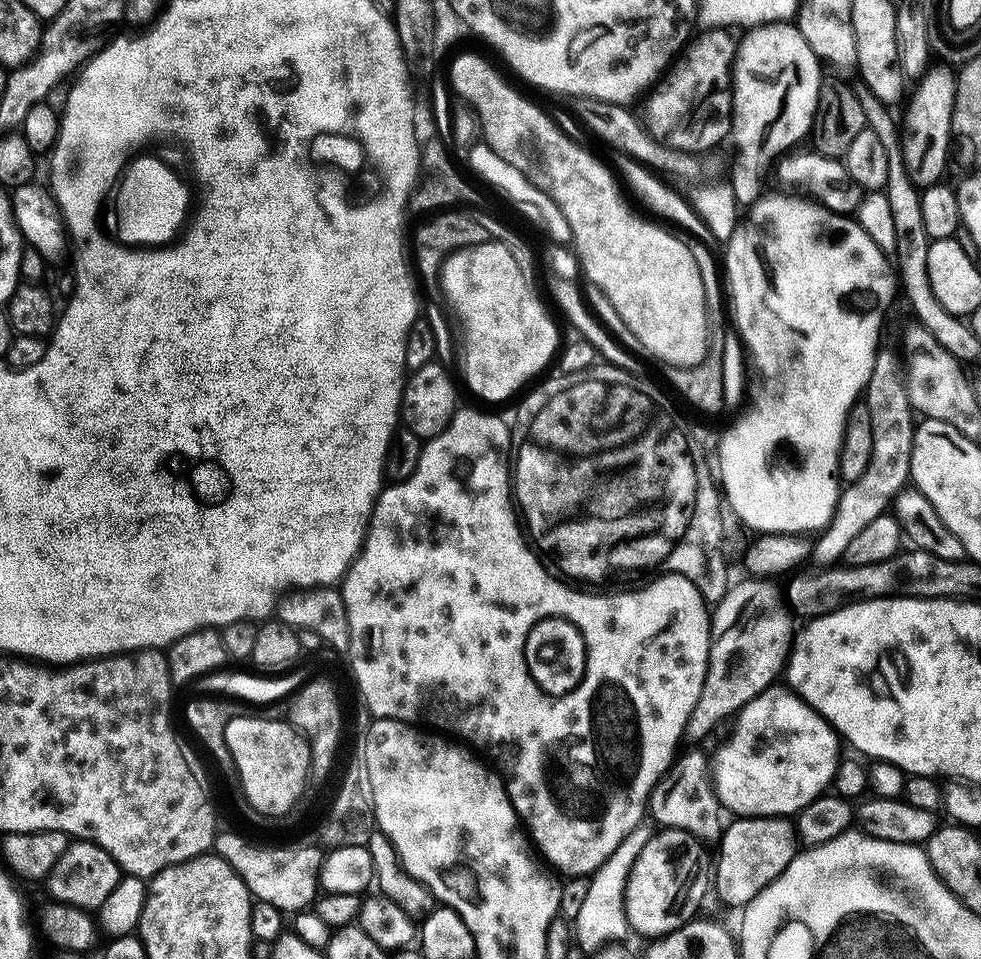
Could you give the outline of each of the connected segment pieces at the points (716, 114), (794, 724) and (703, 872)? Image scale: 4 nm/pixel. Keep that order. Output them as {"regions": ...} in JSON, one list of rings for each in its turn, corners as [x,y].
{"regions":[[[[704,28],[681,48],[679,56],[647,93],[642,123],[655,140],[673,150],[701,154],[707,148],[729,139],[732,131],[732,66],[736,58],[737,37],[726,28]]],[[[784,686],[768,687],[765,692],[753,698],[741,712],[736,713],[732,726],[728,741],[717,750],[716,757],[713,755],[710,760],[712,786],[716,789],[716,797],[720,799],[721,809],[728,811],[729,808],[733,812],[731,815],[736,818],[792,818],[810,802],[829,791],[837,763],[842,756],[841,741],[832,726],[795,692]]],[[[676,828],[654,832],[629,870],[625,886],[625,914],[633,933],[647,938],[666,936],[699,913],[704,895],[710,892],[710,864],[704,861],[704,848],[695,838],[682,838]]]]}

